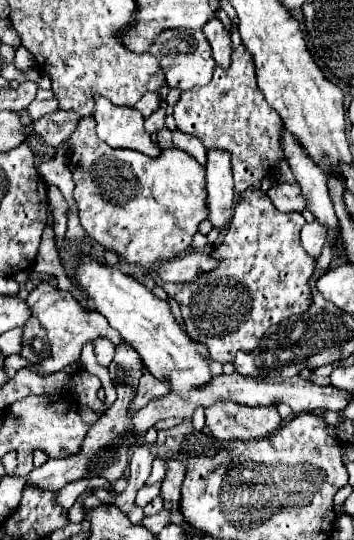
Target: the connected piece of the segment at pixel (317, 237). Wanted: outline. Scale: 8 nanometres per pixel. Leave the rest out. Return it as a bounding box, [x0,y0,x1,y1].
[302,220,326,256]

